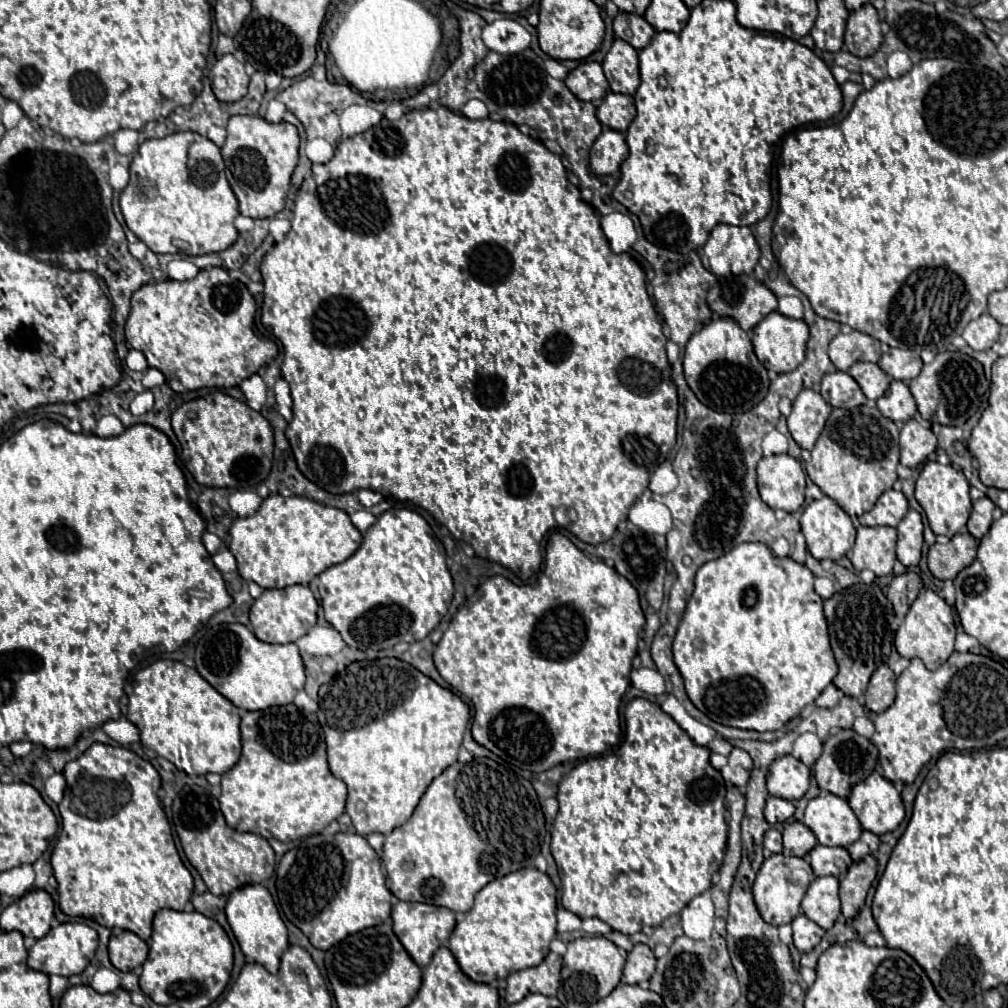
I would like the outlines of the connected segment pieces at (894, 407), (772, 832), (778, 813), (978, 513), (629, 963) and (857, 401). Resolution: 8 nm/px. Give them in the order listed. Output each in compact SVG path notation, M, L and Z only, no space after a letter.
M892 381L888 391L876 401L878 411L894 423L906 423L916 415L914 397L904 381Z
M768 829L764 833L764 847L772 853L782 853L782 835L776 829Z
M768 797L764 807L764 817L770 825L780 825L794 815L794 803L778 797Z
M982 497L982 499L978 499L974 503L970 519L968 519L968 531L970 531L970 535L976 541L980 541L988 533L988 529L992 525L992 511L994 511L994 507L996 505L988 497Z
M636 945L626 957L622 983L636 985L636 983L648 981L654 975L654 969L656 969L656 957L652 949L648 945Z
M844 371L826 373L820 383L820 395L832 407L854 409L854 407L860 407L866 403L866 397L860 391L858 383Z

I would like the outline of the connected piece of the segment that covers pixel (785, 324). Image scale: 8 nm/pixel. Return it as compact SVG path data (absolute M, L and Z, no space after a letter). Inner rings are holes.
M778 311L766 315L754 329L752 329L752 345L758 361L774 373L790 373L804 361L808 341L808 325L802 319L790 319L780 315Z

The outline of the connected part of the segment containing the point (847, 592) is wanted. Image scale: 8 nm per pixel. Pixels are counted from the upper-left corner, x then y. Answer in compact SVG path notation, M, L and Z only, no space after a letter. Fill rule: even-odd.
M858 583L848 589L842 589L840 593L834 593L830 599L826 599L824 601L824 615L828 621L830 645L832 645L838 669L840 669L832 683L844 695L862 701L872 671L882 663L880 647L886 639L892 641L890 621L894 617L894 611L890 609L888 599L878 589L878 585Z

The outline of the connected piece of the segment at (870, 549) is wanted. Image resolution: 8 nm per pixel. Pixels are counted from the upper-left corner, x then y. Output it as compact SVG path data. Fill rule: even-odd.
M858 527L856 545L848 555L856 571L870 569L874 575L890 575L896 561L894 527Z

